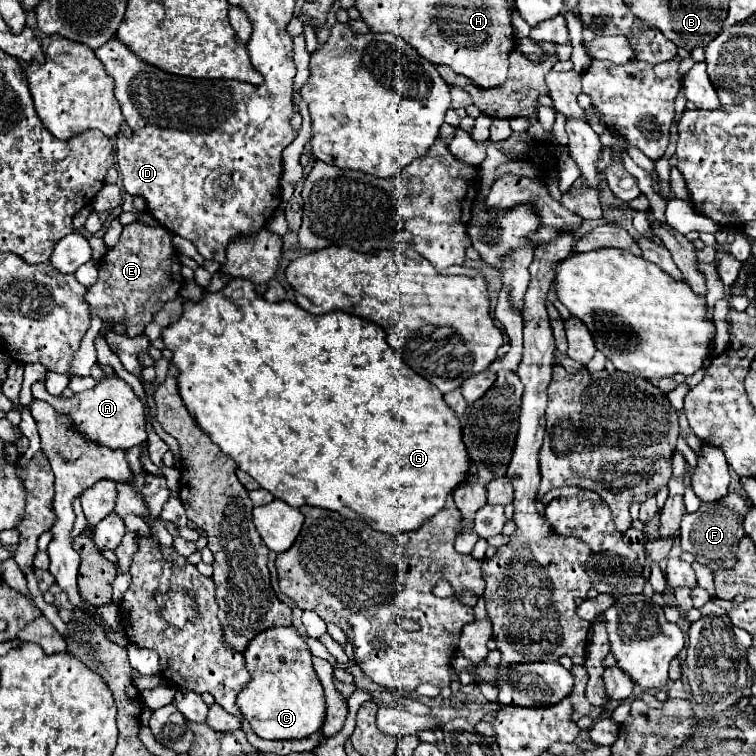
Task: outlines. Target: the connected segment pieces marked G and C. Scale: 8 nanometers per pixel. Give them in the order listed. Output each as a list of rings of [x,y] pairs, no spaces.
[[[234,279],[234,289],[236,290],[231,294],[231,299],[224,297],[222,291],[216,293],[204,291],[200,301],[186,299],[184,313],[180,315],[180,319],[162,331],[162,341],[166,349],[174,353],[172,363],[178,369],[180,397],[186,409],[190,411],[190,415],[196,419],[198,427],[212,439],[212,443],[216,443],[226,455],[230,455],[236,461],[238,469],[254,477],[260,483],[260,487],[268,489],[276,499],[282,499],[292,507],[314,505],[314,507],[338,511],[344,517],[362,519],[368,525],[376,527],[378,531],[390,535],[414,531],[428,517],[436,515],[444,507],[448,493],[452,493],[456,485],[464,481],[470,469],[470,457],[462,441],[460,421],[454,415],[454,411],[444,403],[442,393],[432,383],[428,383],[418,373],[414,373],[408,365],[402,363],[400,355],[388,345],[386,333],[380,325],[356,315],[348,315],[344,311],[312,315],[300,309],[300,305],[292,301],[282,301],[282,303],[264,301],[248,279]]]
[[[296,627],[258,633],[244,651],[252,681],[238,695],[238,707],[262,739],[304,739],[324,727],[326,697],[312,665],[312,651]]]

